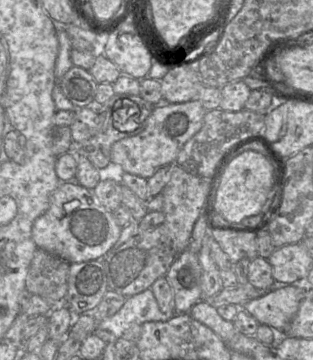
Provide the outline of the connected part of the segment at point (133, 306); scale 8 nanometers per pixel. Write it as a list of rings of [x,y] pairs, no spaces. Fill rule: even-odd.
[[[151,288],[126,297],[121,309],[113,316],[104,319],[97,329],[107,330],[116,338],[121,338],[124,331],[132,325],[142,325],[150,321],[167,321],[175,313],[163,313]]]

